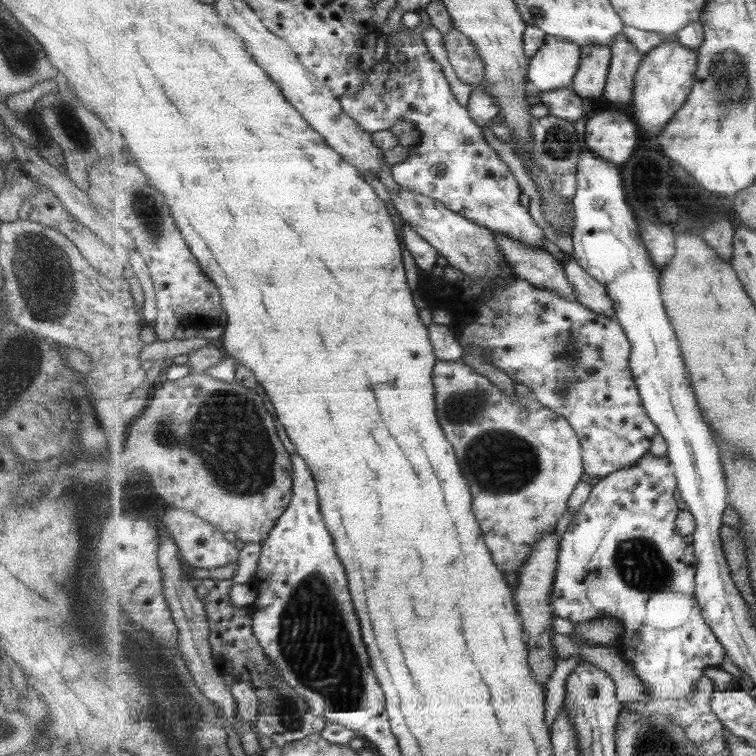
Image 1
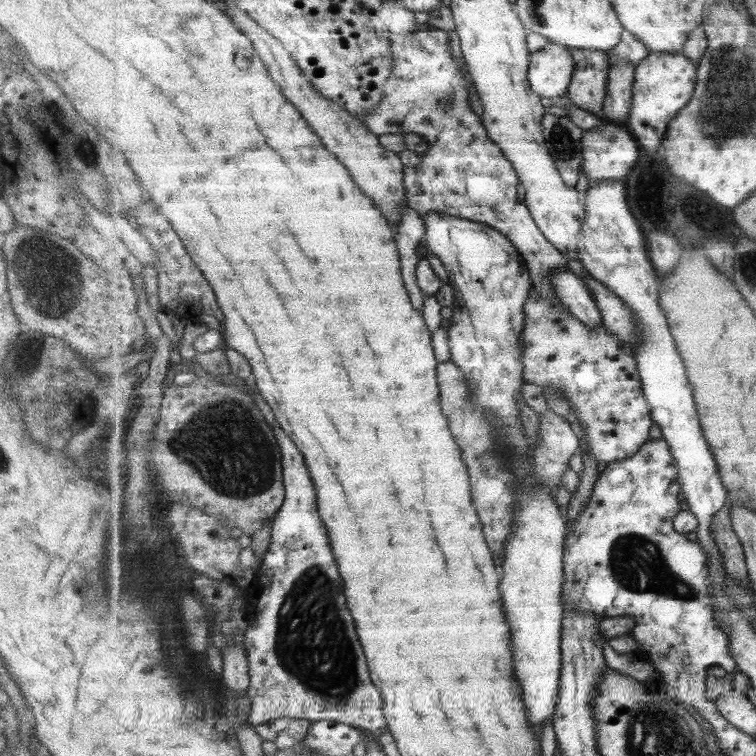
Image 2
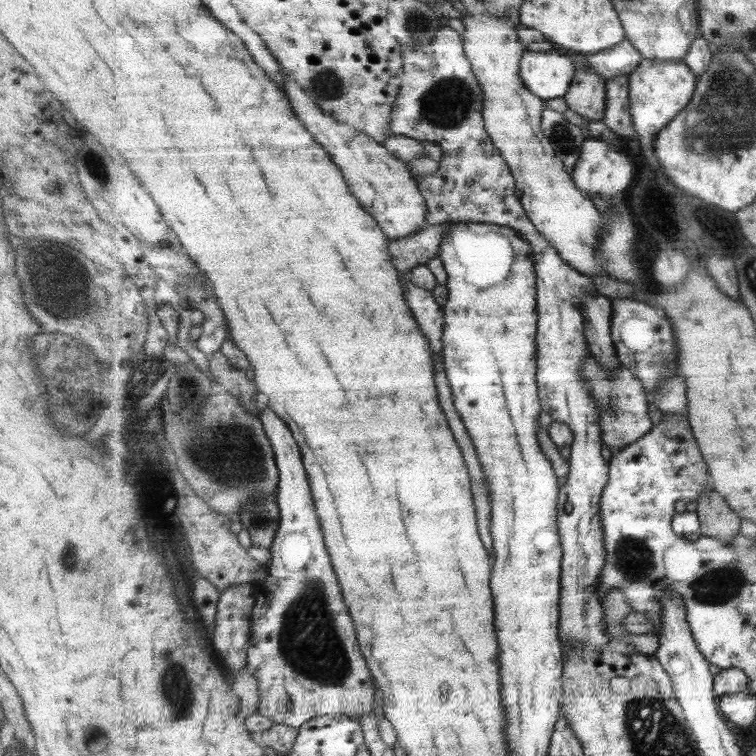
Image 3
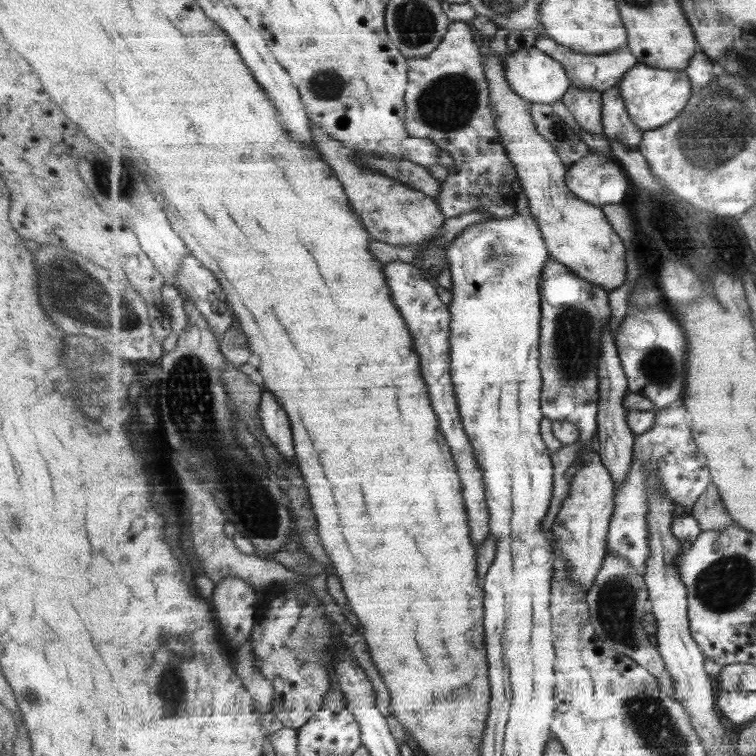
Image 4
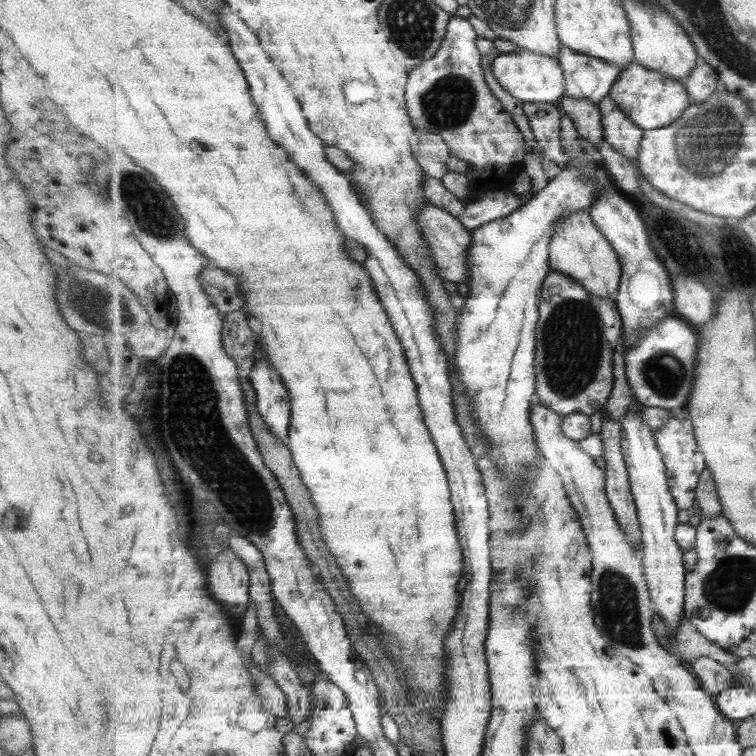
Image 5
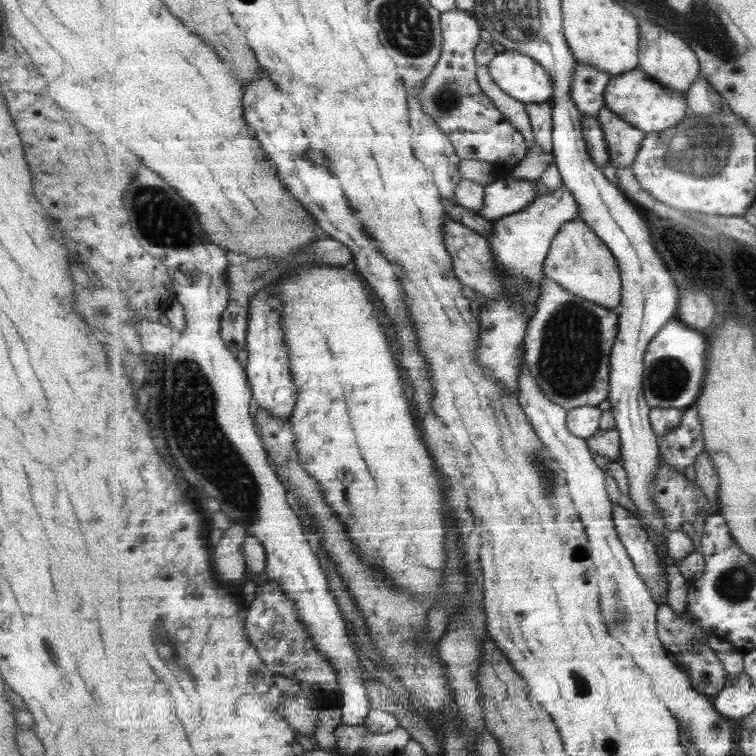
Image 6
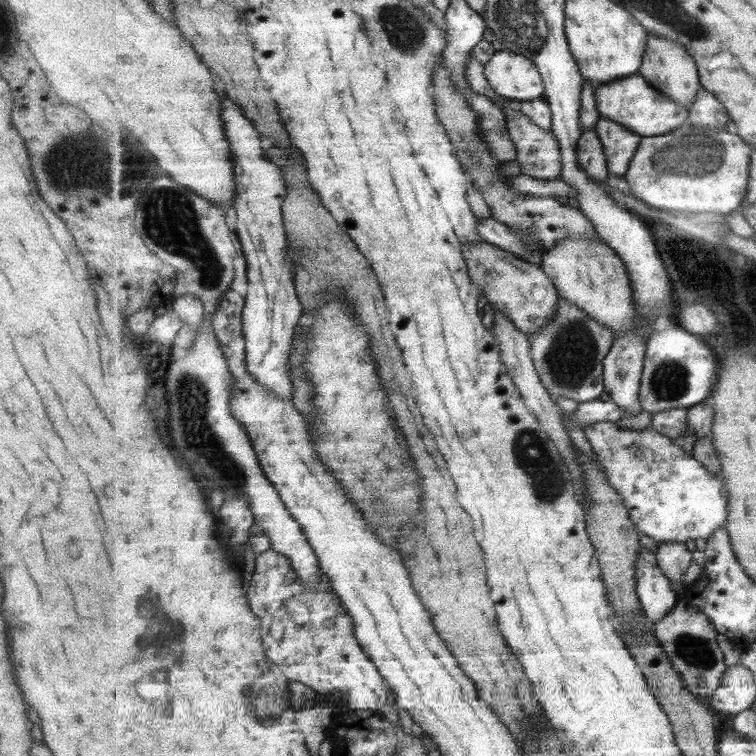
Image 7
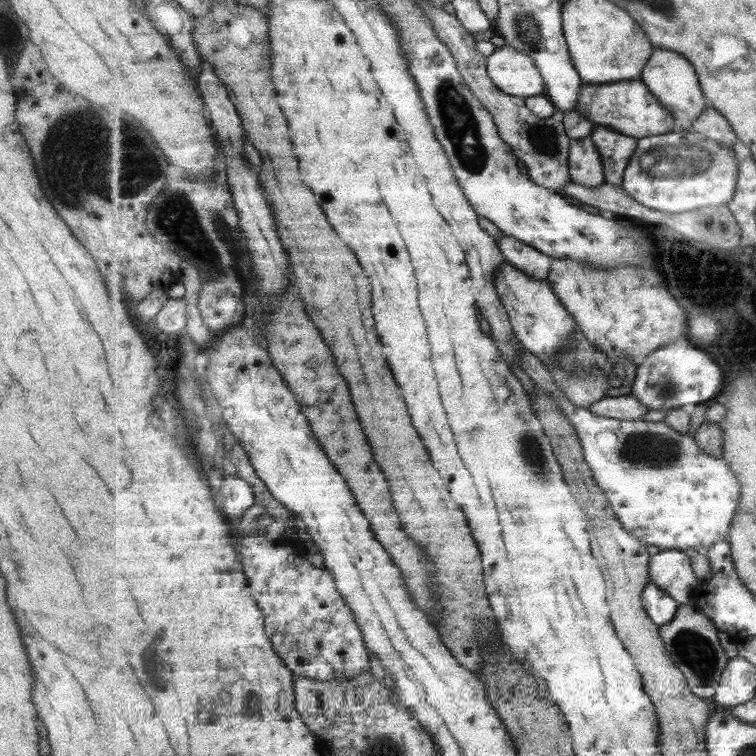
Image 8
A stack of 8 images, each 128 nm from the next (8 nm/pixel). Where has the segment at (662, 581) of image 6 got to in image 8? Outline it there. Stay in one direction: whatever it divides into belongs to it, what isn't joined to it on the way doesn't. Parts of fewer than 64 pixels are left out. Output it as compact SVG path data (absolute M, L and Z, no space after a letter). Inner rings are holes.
M653 579L647 583L643 598L643 604L655 624L661 626L675 619L677 609L680 607L679 602L667 591L663 591Z

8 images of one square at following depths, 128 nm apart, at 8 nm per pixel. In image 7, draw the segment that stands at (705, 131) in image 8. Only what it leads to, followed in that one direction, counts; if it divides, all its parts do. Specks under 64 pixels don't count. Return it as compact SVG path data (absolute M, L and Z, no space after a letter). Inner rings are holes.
M705 88L699 91L699 95L689 111L689 119L693 124L702 124L709 129L733 127L732 120L729 120L730 114L727 112L727 107L721 104L721 100L717 96Z

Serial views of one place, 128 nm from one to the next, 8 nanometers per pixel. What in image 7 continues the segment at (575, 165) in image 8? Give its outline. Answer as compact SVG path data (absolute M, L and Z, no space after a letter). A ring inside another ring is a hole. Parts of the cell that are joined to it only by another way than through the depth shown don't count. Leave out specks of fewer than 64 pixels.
M591 127L585 131L579 138L579 150L577 150L577 159L581 167L589 173L591 179L595 181L606 182L607 174L610 173L608 168L607 155L597 134L596 127Z

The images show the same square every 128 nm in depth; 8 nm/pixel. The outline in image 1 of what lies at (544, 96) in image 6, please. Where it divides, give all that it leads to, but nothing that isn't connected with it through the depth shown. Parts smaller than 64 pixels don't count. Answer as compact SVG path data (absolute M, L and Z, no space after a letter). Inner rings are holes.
M547 35L545 44L530 59L528 80L539 92L572 87L581 65L581 48L574 42Z

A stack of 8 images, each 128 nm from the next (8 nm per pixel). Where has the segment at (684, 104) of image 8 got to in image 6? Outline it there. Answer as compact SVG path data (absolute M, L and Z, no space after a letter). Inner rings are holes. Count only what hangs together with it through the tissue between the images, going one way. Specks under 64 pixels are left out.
M641 20L641 48L639 53L640 66L643 71L657 82L671 89L687 94L691 85L702 77L702 69L698 54L691 49L691 45L667 28L659 26L651 20Z

